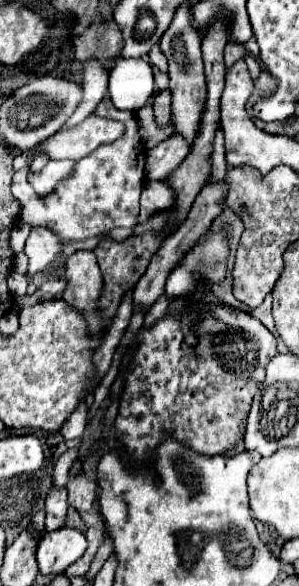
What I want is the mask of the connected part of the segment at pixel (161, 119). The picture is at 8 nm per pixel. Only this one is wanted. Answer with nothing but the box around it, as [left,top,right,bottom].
[153,89,171,127]

